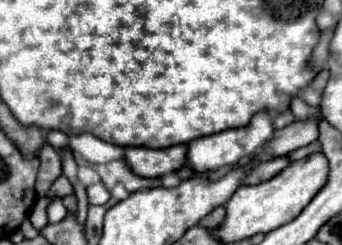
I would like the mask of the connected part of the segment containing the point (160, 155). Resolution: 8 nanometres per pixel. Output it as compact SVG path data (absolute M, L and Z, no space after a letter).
M175 145L167 149L129 147L125 161L141 177L163 177L187 165L187 145Z

